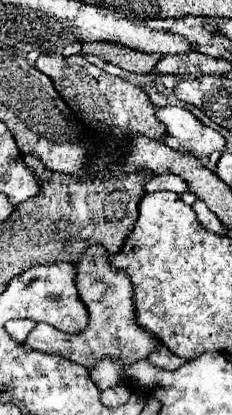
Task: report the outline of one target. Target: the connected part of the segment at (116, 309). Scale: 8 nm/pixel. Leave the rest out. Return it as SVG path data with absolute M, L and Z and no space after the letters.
M92 245L92 247L88 247L88 251L84 251L84 255L80 255L80 263L74 263L76 289L80 293L80 301L84 303L84 307L88 309L88 315L90 315L88 327L84 331L80 331L78 335L66 335L64 331L56 331L46 323L38 323L30 331L28 341L24 341L22 347L66 357L70 361L84 365L86 369L96 367L96 363L100 359L112 359L112 357L114 359L122 357L122 361L118 361L120 367L132 365L136 361L148 359L148 355L152 351L156 351L156 347L160 345L160 339L156 335L152 335L150 331L142 329L136 321L136 305L132 299L132 281L128 279L126 271L112 267L110 257L112 255L108 255L106 247Z

